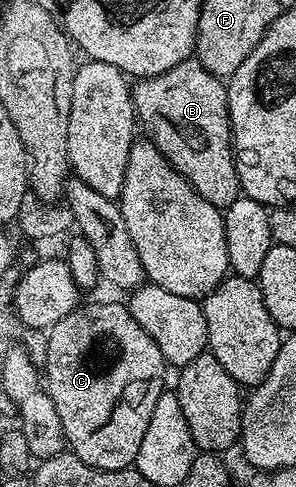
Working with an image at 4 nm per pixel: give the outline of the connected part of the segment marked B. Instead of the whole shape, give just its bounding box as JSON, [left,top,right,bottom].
[131,58,242,210]

